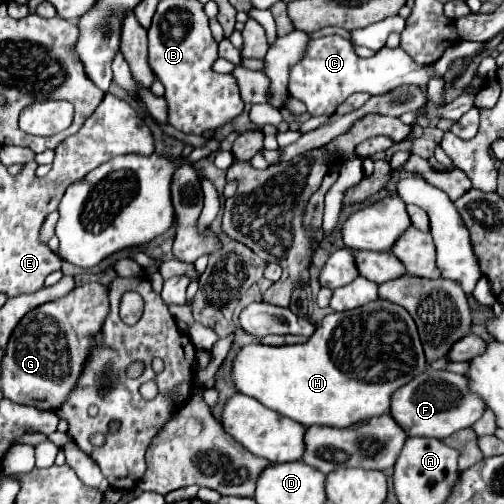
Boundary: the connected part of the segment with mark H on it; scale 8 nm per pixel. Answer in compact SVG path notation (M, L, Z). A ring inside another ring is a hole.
M378 299L360 309L330 313L302 345L246 345L232 365L240 393L290 417L304 427L352 427L390 413L394 391L426 369L416 323L396 303Z

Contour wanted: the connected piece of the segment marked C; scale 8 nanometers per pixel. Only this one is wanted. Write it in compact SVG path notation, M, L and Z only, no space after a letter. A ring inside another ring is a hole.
M328 35L322 39L314 39L312 45L308 45L308 53L304 61L292 67L288 91L292 97L302 99L306 103L310 115L330 115L352 93L364 91L370 95L380 95L380 93L390 93L402 85L414 85L424 89L432 77L442 77L442 75L436 75L432 65L416 63L400 47L396 49L384 47L374 57L362 59L354 53L354 47L348 39L342 39L340 35Z

